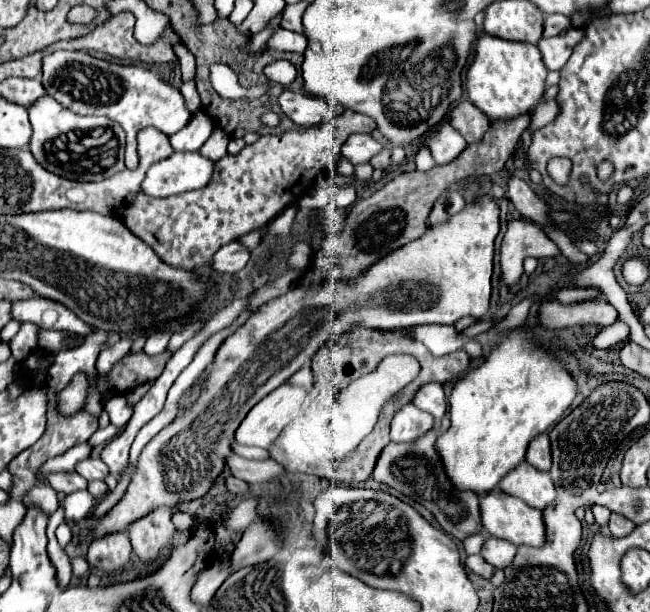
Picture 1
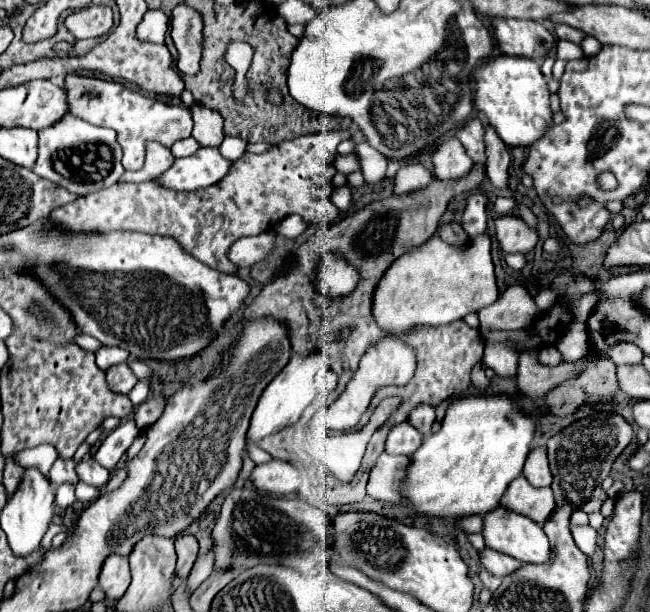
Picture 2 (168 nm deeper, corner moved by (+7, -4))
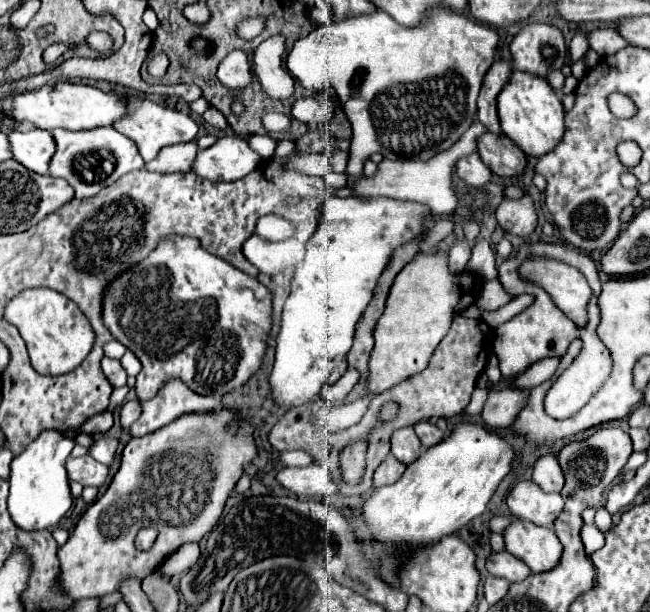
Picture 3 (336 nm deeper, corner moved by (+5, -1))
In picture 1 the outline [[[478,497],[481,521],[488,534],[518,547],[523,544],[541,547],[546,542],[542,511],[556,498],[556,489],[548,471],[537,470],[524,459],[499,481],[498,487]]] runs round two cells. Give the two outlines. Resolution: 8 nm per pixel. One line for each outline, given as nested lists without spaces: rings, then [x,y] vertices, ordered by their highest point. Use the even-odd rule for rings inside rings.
[[[527,459],[512,468],[499,481],[498,488],[541,511],[556,498],[556,489],[548,471],[537,470],[527,463]]]
[[[495,487],[484,495],[478,495],[480,504],[480,517],[484,531],[496,536],[496,538],[507,540],[515,546],[526,545],[530,547],[541,547],[546,542],[545,523],[542,511],[524,503],[516,496],[507,495],[503,490]]]

